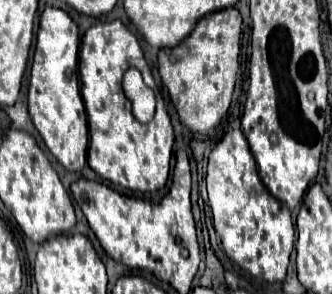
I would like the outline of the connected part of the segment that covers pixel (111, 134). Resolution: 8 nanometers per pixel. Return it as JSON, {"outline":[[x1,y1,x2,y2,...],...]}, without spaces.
{"outline":[[120,20,90,26,84,32,80,42,80,94,86,106,90,132,88,166,100,178,122,188,154,192,166,184,170,174,174,130,162,98,158,100,156,114,148,124,142,124,134,118,132,102,122,90,122,76,128,68,140,70,144,82,156,90,136,36]]}

